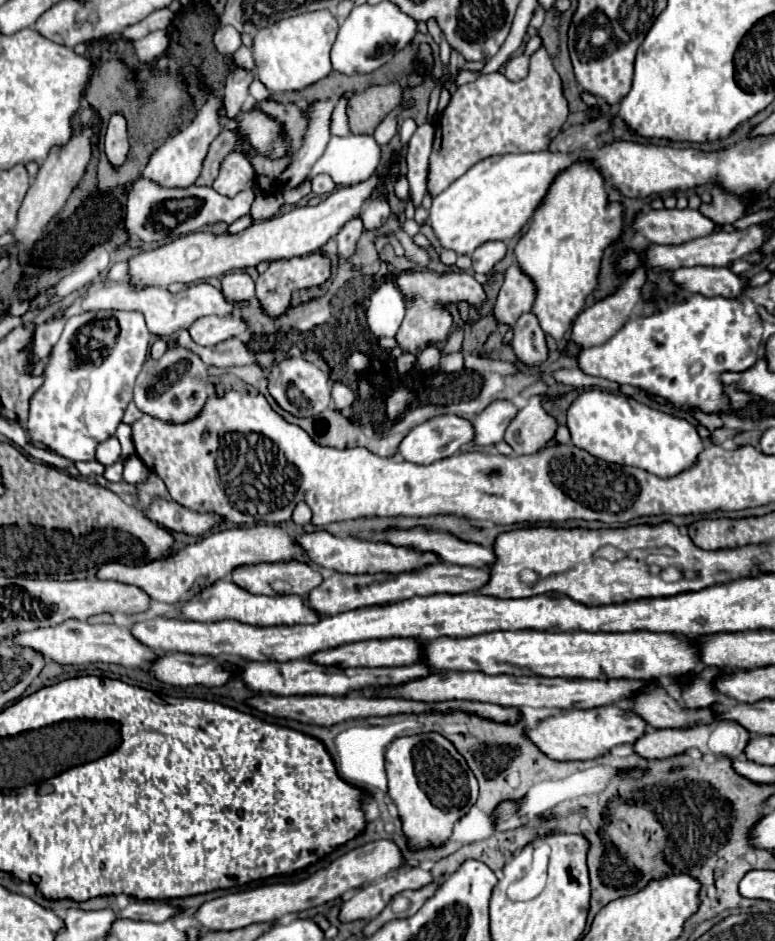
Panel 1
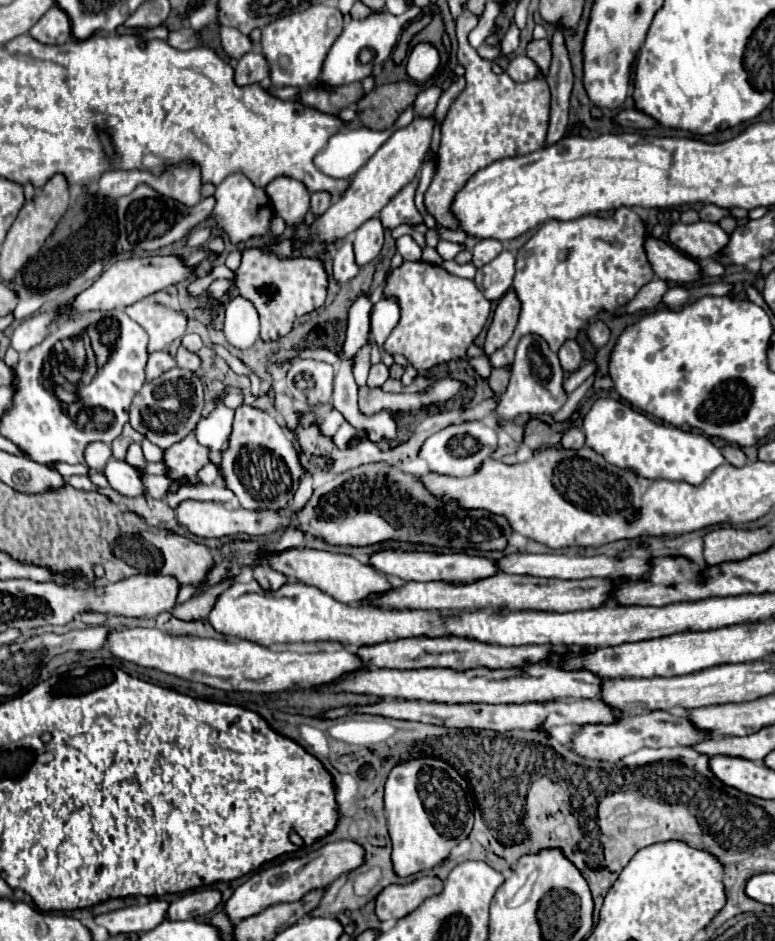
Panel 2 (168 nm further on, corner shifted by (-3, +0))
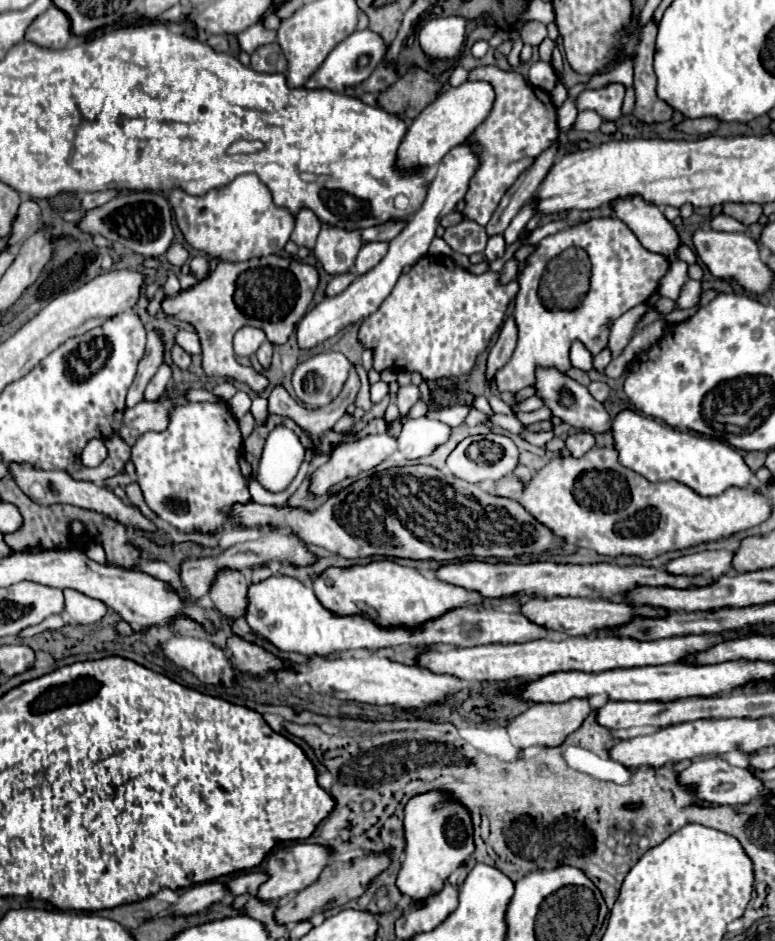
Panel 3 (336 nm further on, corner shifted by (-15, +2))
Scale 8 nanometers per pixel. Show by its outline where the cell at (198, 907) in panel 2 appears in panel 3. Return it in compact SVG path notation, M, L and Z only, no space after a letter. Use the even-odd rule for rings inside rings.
M246 872L246 874L232 878L228 882L228 888L232 888L232 894L236 894L236 896L240 896L244 892L256 894L260 884L264 884L266 880L268 880L268 872Z

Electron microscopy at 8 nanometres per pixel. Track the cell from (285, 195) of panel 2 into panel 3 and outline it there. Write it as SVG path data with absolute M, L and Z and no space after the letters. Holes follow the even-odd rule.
M300 210L300 214L296 216L296 226L294 226L294 232L292 232L292 242L300 248L308 248L308 250L314 250L314 244L316 244L316 236L320 232L320 222L316 220L316 214L312 214L310 210Z

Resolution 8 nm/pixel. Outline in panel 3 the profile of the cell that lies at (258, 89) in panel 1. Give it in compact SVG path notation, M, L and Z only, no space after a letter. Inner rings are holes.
M362 30L362 32L354 32L350 34L346 40L342 40L328 56L326 60L320 64L320 68L310 76L310 80L306 82L308 88L328 88L334 92L344 92L350 86L356 86L360 82L364 82L372 70L378 66L378 62L384 58L386 54L386 46L380 40L380 36L376 36L376 32L372 30Z

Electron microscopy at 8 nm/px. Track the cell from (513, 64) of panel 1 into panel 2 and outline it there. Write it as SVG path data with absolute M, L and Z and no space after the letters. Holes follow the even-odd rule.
M516 56L510 66L506 68L506 74L516 80L516 82L528 82L532 78L536 78L538 74L538 66L534 60L530 60L528 56Z

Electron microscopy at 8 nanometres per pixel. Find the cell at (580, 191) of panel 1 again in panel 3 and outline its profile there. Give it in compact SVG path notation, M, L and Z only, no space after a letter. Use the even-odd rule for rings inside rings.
M616 217L591 218L586 221L586 224L572 226L572 228L564 230L564 232L558 232L558 234L548 236L542 242L538 242L534 254L528 258L528 266L520 274L520 292L518 292L518 296L514 300L514 320L516 320L516 326L518 326L518 344L516 344L516 350L514 350L510 362L496 374L498 392L518 392L518 390L534 384L536 382L536 378L534 378L536 376L536 368L556 368L556 370L562 370L562 372L570 370L572 368L572 364L570 364L570 346L572 346L574 340L580 340L588 348L588 352L592 356L596 356L598 352L602 352L608 346L610 324L618 316L622 316L626 310L630 310L632 306L646 302L658 290L660 280L668 272L668 268L670 268L668 258L664 258L662 254L646 250L638 242L638 238L634 236L634 232ZM570 246L580 246L580 248L584 248L588 252L588 258L592 262L590 290L582 298L582 302L578 304L576 310L552 312L552 310L546 310L540 304L540 298L538 298L538 278L540 278L546 262L550 258L558 256L562 250L566 250Z

